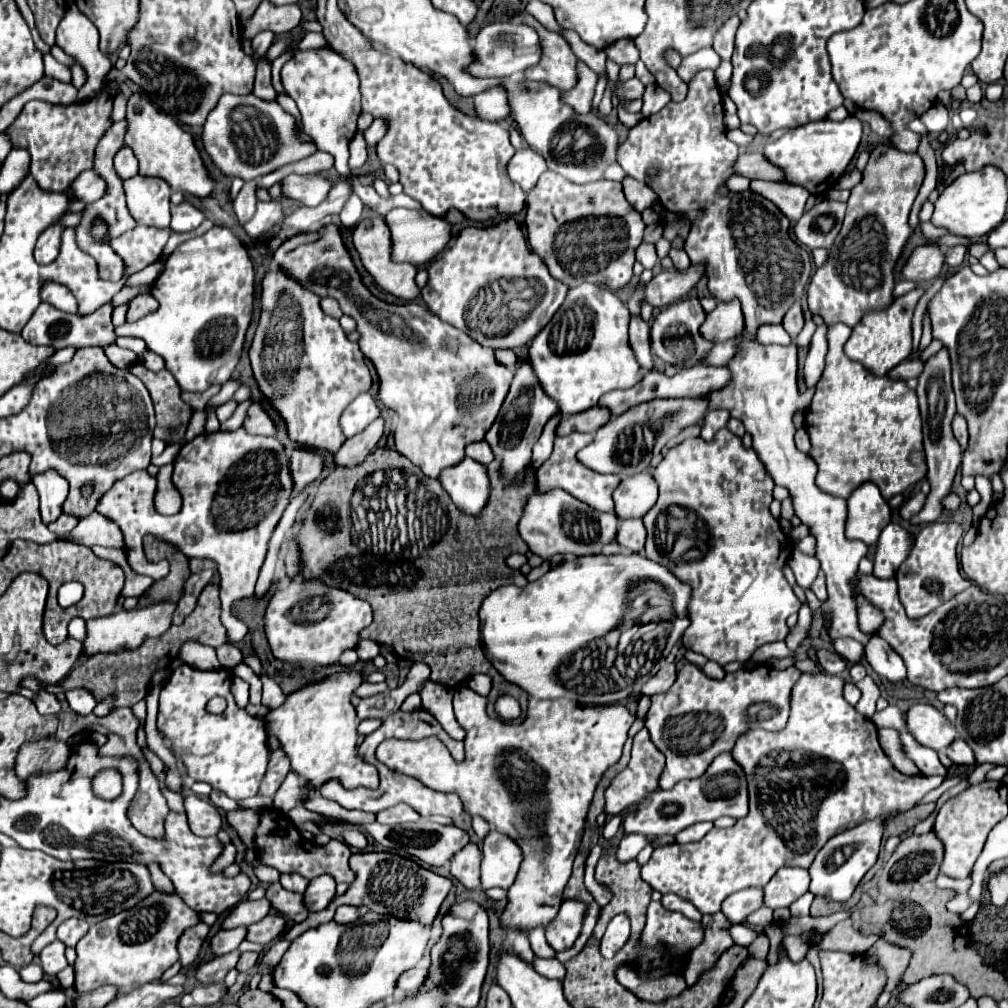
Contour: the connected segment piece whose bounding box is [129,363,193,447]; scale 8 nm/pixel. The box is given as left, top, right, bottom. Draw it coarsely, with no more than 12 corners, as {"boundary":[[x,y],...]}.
{"boundary":[[131,365],[157,411],[153,435],[181,447],[193,407],[167,369]]}

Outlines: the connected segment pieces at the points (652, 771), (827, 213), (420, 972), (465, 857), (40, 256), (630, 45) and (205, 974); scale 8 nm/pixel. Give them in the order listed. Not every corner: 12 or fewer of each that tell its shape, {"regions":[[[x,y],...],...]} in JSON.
{"regions":[[[641,729],[629,765],[611,781],[617,815],[659,789],[665,757]],[[841,201],[815,203],[793,225],[807,249],[829,249],[845,217]],[[413,968],[400,975],[397,988],[411,991],[425,982],[428,968]],[[469,843],[451,859],[451,875],[477,889],[481,851]],[[53,223],[39,235],[35,261],[49,265],[59,255],[63,225]],[[633,39],[615,41],[605,49],[619,65],[637,63],[639,51]],[[241,951],[215,957],[197,967],[203,985],[223,981],[235,969]]]}

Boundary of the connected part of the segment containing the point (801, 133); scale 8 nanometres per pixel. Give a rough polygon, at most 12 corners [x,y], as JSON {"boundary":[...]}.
{"boundary":[[855,115],[797,127],[765,157],[811,195],[835,187],[859,147]]}

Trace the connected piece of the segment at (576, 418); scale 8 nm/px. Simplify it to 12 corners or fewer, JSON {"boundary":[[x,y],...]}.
{"boundary":[[591,407],[561,420],[557,437],[594,435],[611,419],[607,407]]}

